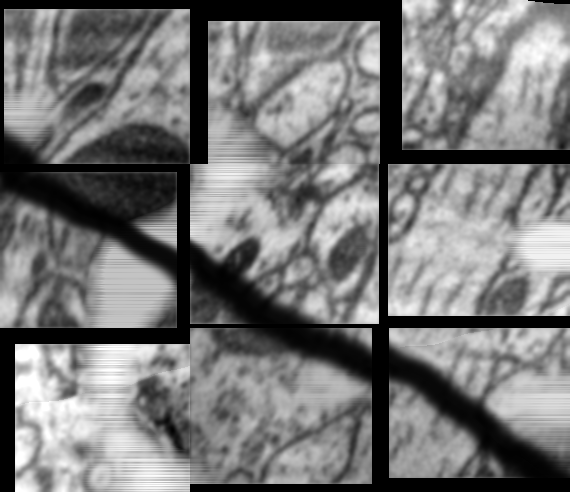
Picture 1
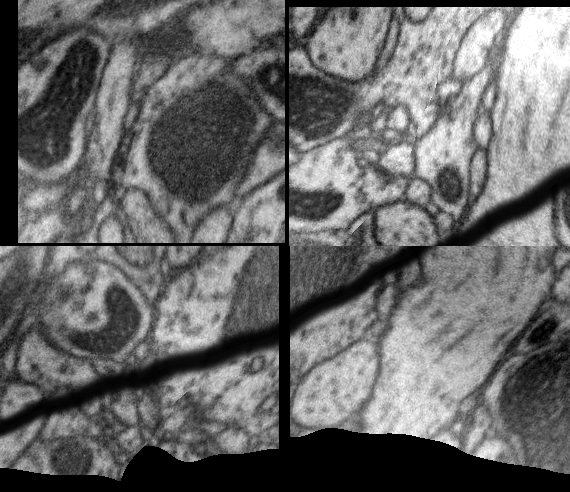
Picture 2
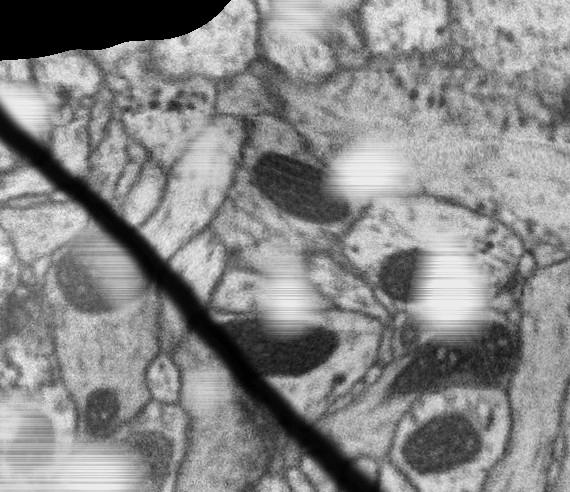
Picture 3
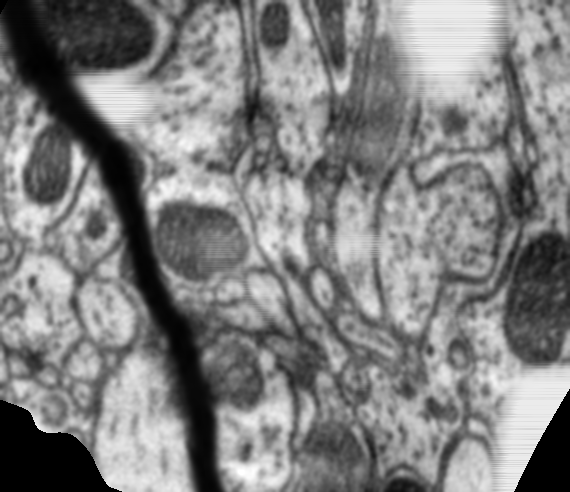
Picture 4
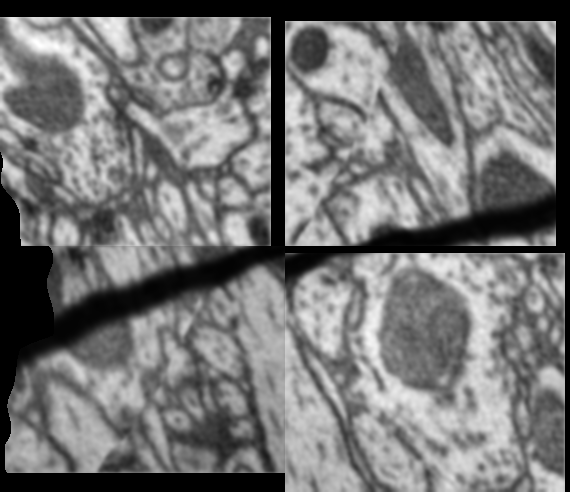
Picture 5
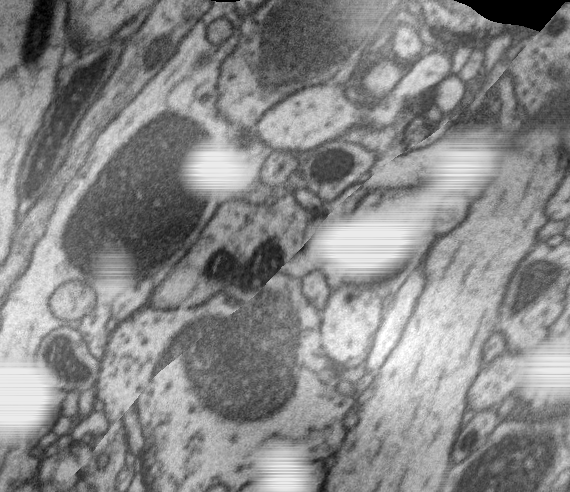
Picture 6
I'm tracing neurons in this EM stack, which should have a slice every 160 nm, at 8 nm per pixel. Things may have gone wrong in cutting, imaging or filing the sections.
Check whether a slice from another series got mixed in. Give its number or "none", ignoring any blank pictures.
3

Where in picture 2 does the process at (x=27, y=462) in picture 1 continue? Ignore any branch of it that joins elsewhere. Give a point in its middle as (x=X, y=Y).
(x=22, y=399)

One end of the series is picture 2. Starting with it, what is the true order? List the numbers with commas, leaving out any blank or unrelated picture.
2, 1, 6, 5, 4

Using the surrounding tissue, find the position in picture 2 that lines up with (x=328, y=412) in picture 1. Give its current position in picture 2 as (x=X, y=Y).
(x=332, y=342)

